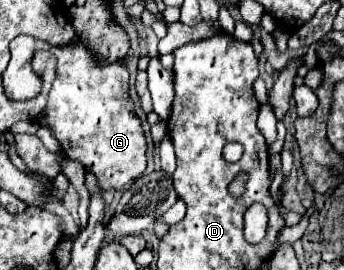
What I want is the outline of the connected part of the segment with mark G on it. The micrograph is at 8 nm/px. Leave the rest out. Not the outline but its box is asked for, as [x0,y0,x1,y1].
[39,40,147,192]

